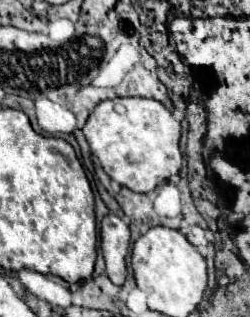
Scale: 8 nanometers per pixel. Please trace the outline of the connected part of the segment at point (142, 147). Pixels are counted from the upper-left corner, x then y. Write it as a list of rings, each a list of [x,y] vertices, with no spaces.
[[[106,99],[98,103],[96,109],[90,113],[88,123],[84,125],[84,135],[108,177],[136,193],[154,191],[156,185],[170,179],[172,175],[178,175],[178,171],[182,169],[182,125],[156,99]]]

